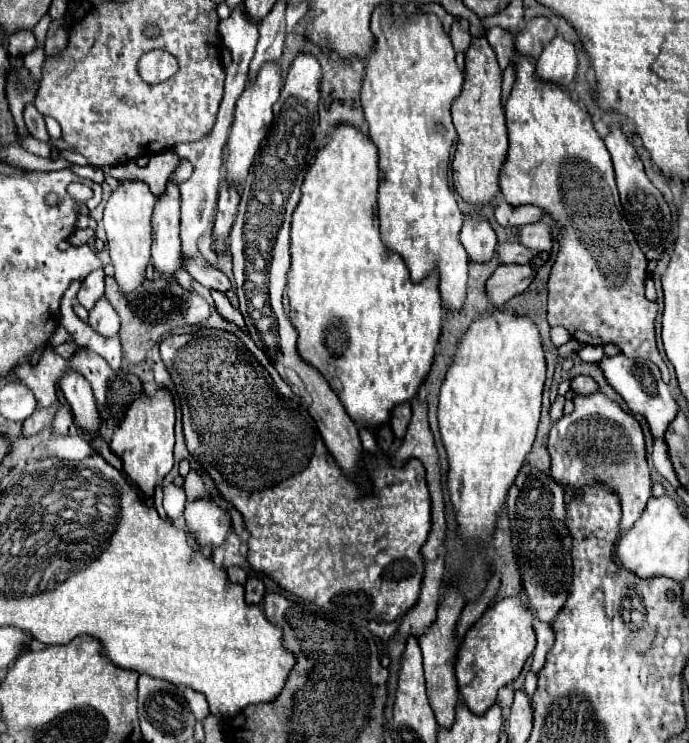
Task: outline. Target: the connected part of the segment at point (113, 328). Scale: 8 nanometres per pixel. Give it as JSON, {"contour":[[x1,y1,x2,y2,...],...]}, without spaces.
{"contour":[[101,297,89,311,89,327,93,327,105,339,115,337,119,333,119,317,105,297]]}

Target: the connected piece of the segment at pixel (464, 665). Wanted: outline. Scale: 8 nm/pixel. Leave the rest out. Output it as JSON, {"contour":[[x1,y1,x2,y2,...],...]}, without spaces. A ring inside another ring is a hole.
{"contour":[[509,597,493,603,483,613,483,617,467,631,457,653,455,677,459,683,459,697,463,699,463,705,467,705,471,713,483,715,489,707,495,705,497,691,519,677,533,649,533,615,523,607,521,599]]}

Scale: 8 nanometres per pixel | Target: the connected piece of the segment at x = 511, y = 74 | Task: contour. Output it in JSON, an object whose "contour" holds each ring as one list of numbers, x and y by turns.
{"contour":[[509,65,505,71,503,71,503,95,501,95,501,103,505,105,505,101,509,99,509,93,511,93,511,83,515,81,515,67]]}

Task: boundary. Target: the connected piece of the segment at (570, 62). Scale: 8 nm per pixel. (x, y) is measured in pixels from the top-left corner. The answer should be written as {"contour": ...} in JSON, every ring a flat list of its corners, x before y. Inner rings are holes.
{"contour":[[555,37,549,45,545,45,539,61,537,61,537,77,545,83,555,83,557,87,567,87,577,71,577,55,573,43,563,37]]}

